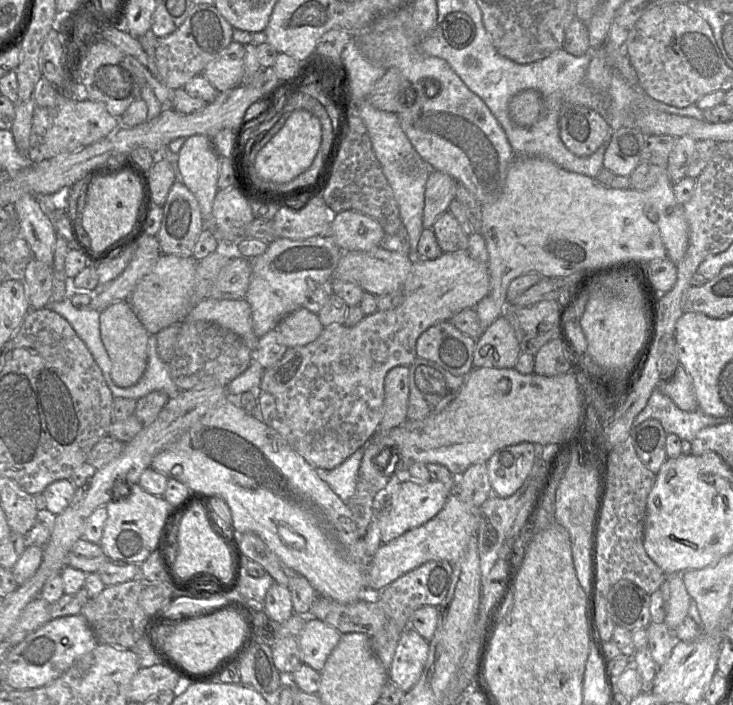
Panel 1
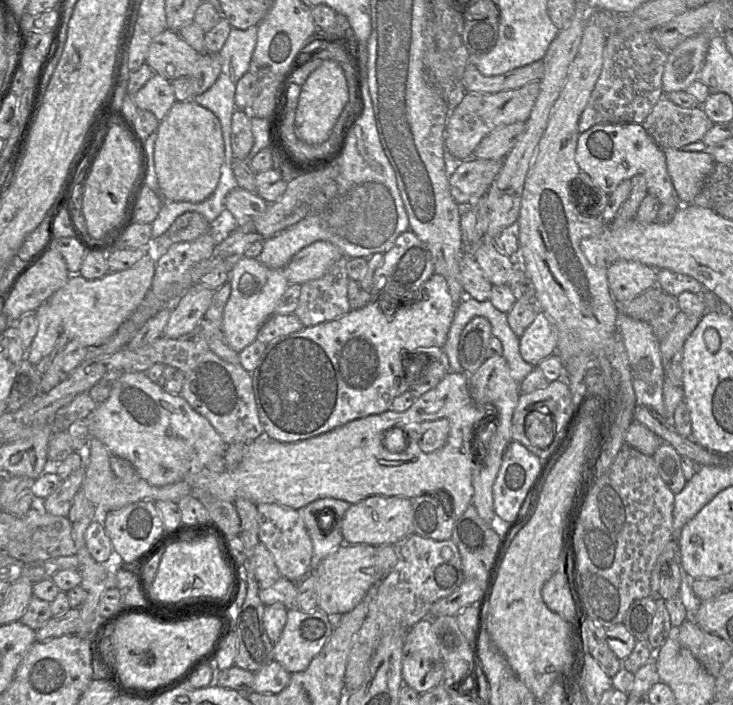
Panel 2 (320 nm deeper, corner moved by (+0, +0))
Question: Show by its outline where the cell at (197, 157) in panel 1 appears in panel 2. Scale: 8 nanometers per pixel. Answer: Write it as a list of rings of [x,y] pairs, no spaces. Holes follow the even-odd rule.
[[[242,257],[229,272],[230,296],[222,318],[222,332],[227,344],[237,353],[256,340],[265,322],[274,315],[275,307],[289,283],[282,269],[271,269],[256,258]]]

